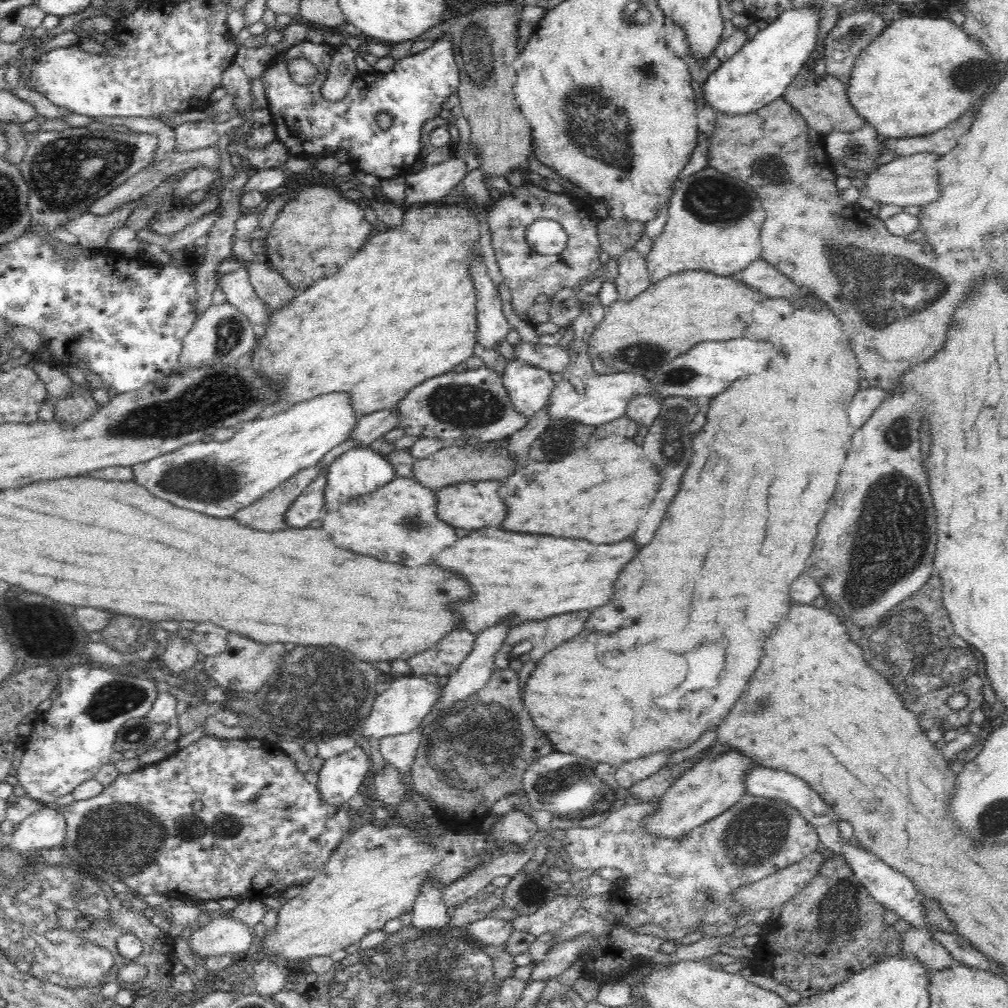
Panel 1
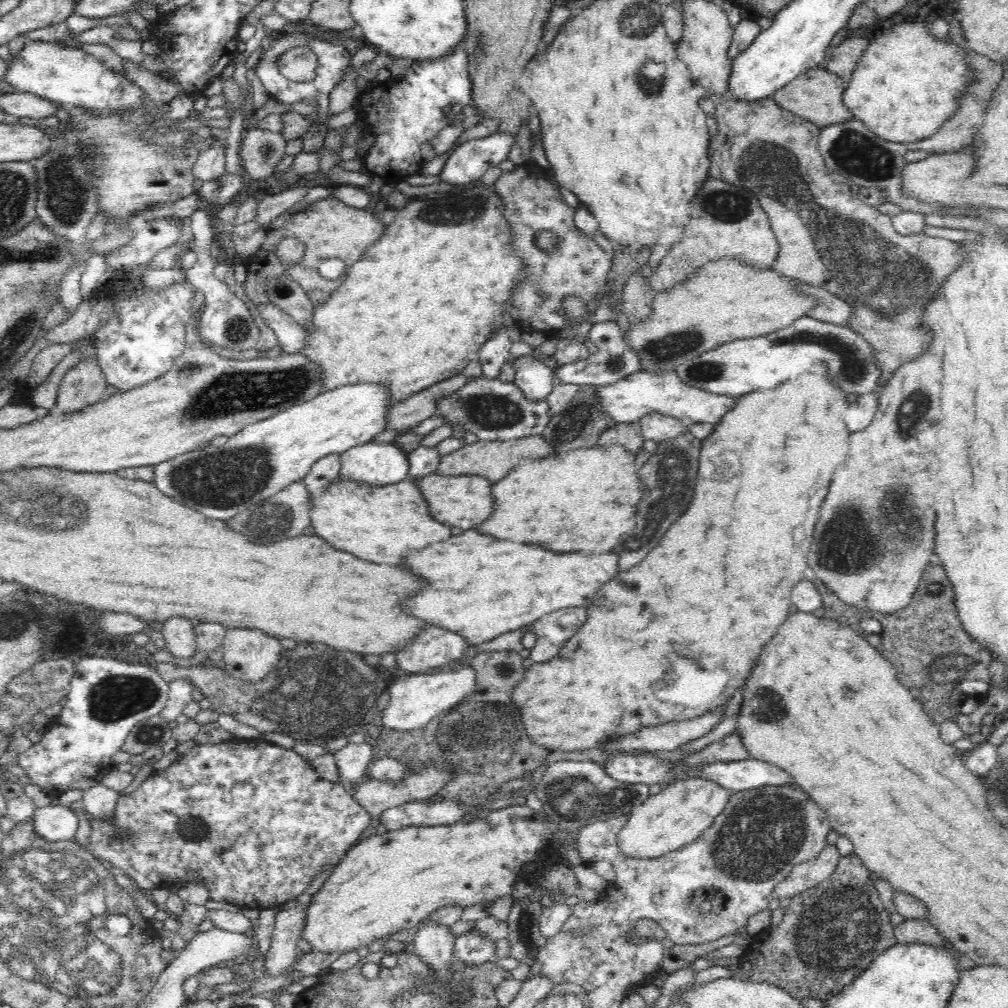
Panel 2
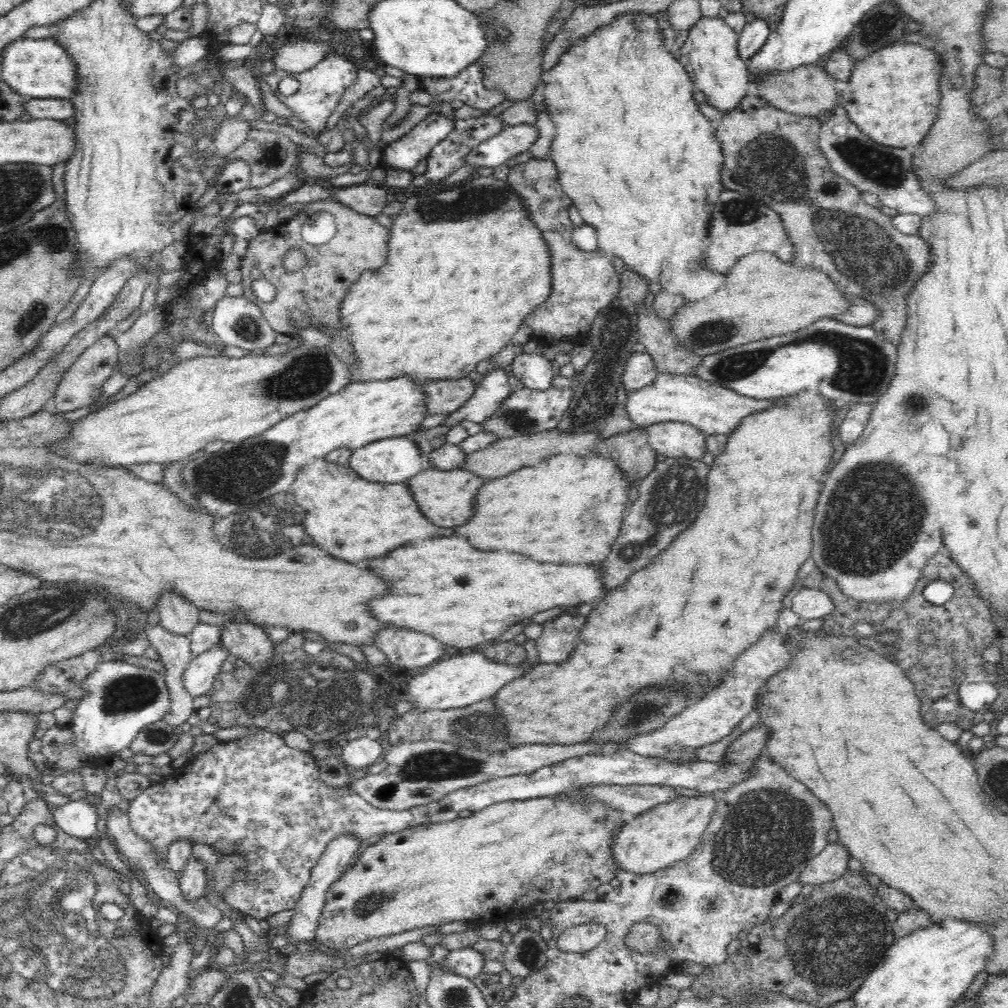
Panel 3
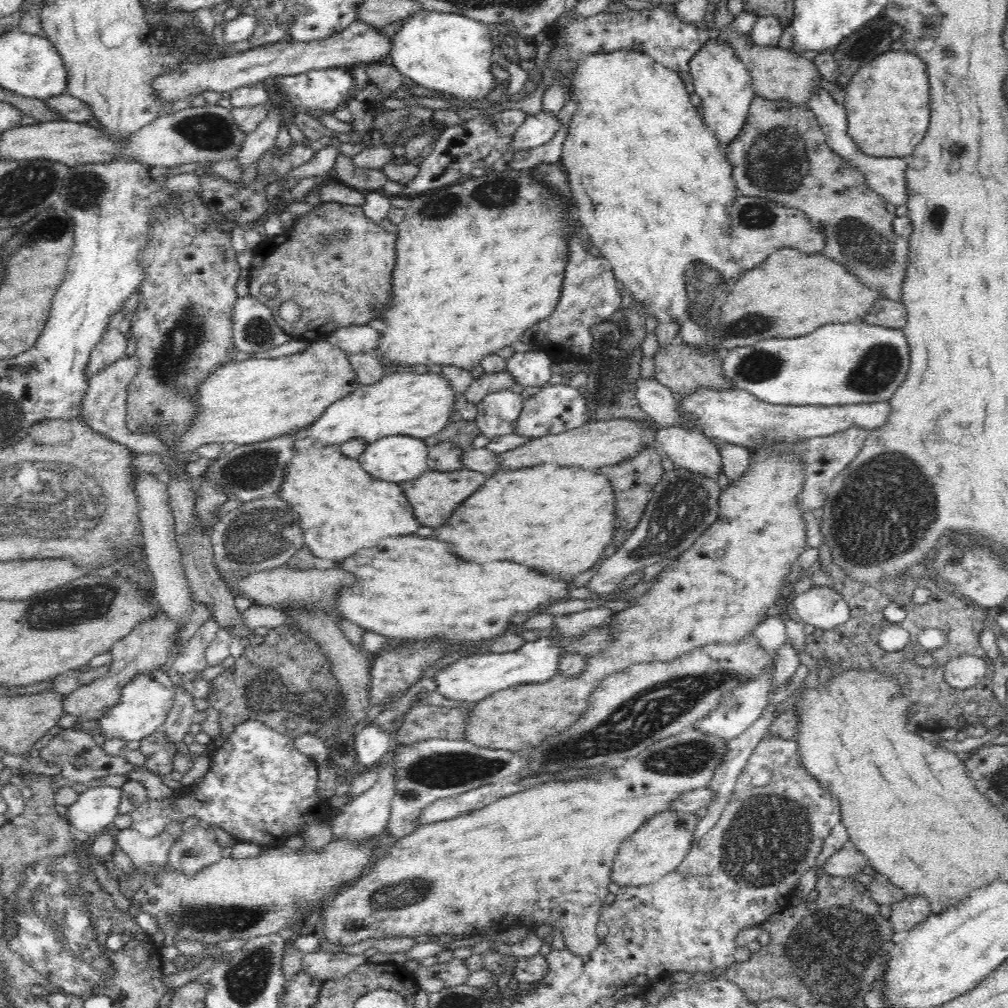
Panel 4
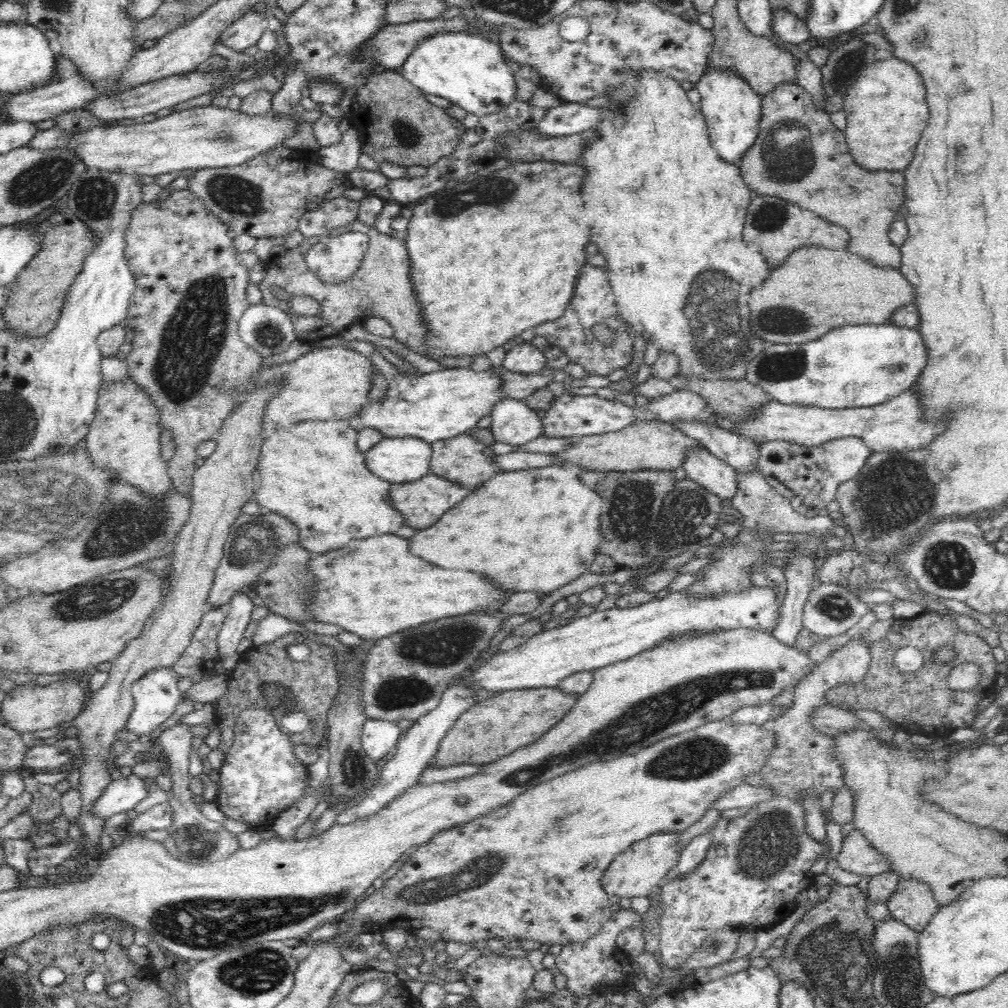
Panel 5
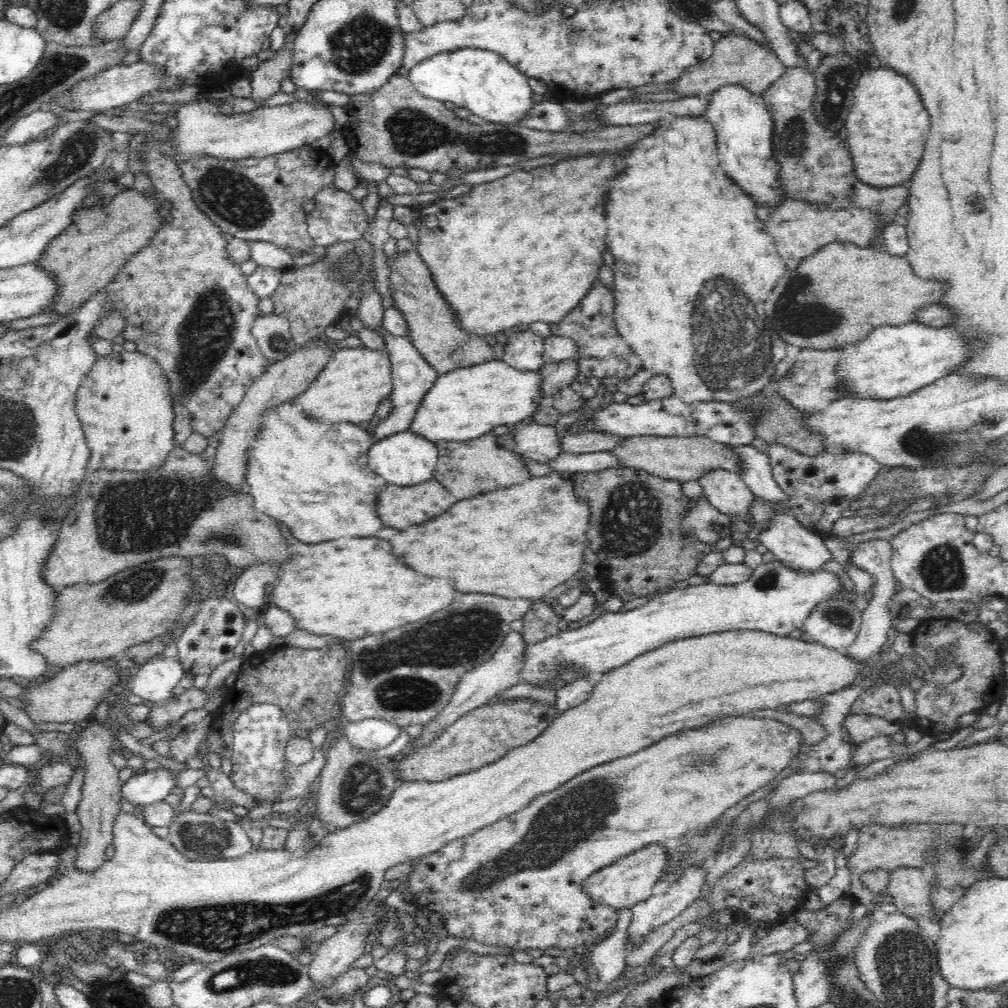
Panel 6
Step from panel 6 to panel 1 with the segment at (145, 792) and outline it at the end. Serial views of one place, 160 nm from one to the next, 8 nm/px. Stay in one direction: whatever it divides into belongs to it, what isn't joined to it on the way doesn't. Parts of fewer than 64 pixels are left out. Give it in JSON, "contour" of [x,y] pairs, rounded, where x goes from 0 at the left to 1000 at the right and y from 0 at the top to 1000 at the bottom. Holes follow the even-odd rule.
{"contour":[[[53,799],[44,801],[16,819],[8,842],[14,846],[34,846],[60,840],[65,831],[65,813]]]}

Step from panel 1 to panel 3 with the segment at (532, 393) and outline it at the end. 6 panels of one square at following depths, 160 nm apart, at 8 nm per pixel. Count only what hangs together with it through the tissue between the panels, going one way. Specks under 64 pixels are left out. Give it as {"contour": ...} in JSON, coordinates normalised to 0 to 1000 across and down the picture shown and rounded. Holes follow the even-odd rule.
{"contour":[[[514,351],[507,363],[507,369],[526,387],[544,387],[548,384],[550,367],[547,359],[537,351]]]}

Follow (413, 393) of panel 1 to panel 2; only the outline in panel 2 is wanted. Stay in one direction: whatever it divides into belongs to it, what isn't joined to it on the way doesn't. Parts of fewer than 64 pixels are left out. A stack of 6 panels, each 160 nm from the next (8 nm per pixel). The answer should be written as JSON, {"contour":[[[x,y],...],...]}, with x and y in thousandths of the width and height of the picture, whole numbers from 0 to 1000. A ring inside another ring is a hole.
{"contour":[[[479,372],[465,375],[458,385],[437,394],[430,413],[438,413],[448,426],[457,423],[461,430],[471,431],[476,438],[486,438],[537,433],[548,415],[543,396],[524,397],[509,379]]]}

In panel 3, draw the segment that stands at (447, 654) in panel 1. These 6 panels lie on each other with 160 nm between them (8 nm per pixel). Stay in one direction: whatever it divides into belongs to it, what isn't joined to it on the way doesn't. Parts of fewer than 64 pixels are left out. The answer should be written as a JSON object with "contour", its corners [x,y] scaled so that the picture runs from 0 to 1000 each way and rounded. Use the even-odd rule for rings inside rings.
{"contour":[[[385,623],[373,633],[373,641],[383,649],[385,659],[398,663],[409,663],[411,667],[435,657],[446,643],[421,627]]]}

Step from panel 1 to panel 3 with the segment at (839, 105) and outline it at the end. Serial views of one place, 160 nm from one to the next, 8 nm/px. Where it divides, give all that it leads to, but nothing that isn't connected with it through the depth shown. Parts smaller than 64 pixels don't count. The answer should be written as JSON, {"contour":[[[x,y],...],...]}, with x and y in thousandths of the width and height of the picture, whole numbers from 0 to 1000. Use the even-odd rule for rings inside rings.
{"contour":[[[798,63],[784,71],[768,71],[749,81],[753,95],[772,109],[792,115],[815,115],[817,111],[829,107],[832,103],[832,92],[829,89],[829,77],[809,63]]]}

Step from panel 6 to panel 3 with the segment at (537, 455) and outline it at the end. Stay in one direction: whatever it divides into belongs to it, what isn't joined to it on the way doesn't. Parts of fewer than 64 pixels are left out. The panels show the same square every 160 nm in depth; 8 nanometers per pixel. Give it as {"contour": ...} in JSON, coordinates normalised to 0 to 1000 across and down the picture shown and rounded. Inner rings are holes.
{"contour":[[[498,365],[486,367],[462,399],[454,407],[443,410],[440,422],[447,425],[458,419],[480,421],[485,413],[495,408],[508,389],[504,376],[504,371]]]}

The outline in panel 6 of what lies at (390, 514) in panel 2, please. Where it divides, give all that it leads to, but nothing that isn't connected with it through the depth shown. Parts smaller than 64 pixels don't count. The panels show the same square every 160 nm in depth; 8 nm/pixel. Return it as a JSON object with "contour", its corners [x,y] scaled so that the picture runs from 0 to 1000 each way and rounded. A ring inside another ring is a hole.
{"contour":[[[293,399],[264,407],[260,426],[244,450],[244,484],[252,495],[252,504],[281,518],[291,533],[302,540],[315,540],[342,533],[367,533],[381,524],[373,507],[374,494],[386,480],[366,462],[364,450],[369,442],[368,429],[350,420],[317,419],[304,413]]]}

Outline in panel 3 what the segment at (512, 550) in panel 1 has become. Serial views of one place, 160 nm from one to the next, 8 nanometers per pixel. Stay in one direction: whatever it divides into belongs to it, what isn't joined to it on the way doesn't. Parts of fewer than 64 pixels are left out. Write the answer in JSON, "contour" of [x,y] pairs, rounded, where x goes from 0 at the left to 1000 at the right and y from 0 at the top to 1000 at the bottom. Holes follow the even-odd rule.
{"contour":[[[427,534],[415,536],[411,540],[401,540],[387,548],[387,552],[369,556],[365,563],[373,565],[387,579],[387,587],[379,593],[367,597],[367,607],[385,619],[395,623],[407,623],[423,627],[442,642],[456,647],[466,646],[478,637],[487,636],[500,629],[506,621],[514,619],[520,613],[526,613],[534,607],[548,605],[552,601],[572,601],[581,598],[590,599],[599,585],[599,565],[596,560],[540,560],[528,554],[522,554],[512,548],[478,548],[466,542],[462,534]]]}

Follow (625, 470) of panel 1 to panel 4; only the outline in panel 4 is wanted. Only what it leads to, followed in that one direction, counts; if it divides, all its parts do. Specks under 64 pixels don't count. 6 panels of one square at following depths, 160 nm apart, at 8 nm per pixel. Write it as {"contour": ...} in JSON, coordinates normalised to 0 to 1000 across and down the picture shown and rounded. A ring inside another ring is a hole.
{"contour":[[[540,459],[514,466],[502,466],[483,473],[481,479],[466,492],[450,512],[433,526],[433,536],[442,536],[450,542],[450,548],[466,558],[486,556],[514,556],[544,569],[560,569],[567,575],[583,566],[598,552],[601,540],[609,532],[609,488],[601,471],[589,464],[558,462]]]}

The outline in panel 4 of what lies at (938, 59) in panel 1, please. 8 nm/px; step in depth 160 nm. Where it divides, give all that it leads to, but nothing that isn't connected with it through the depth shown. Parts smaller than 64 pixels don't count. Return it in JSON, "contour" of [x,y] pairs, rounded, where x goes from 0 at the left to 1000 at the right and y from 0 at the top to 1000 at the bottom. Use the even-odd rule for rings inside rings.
{"contour":[[[883,50],[852,67],[840,83],[837,107],[841,134],[853,150],[867,156],[900,156],[921,131],[923,83],[919,63],[899,50]]]}

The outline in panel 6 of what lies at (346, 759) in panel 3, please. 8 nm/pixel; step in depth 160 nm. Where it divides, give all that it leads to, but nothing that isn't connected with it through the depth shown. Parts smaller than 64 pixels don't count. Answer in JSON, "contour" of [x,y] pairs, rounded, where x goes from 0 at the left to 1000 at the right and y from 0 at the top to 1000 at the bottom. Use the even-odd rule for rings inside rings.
{"contour":[[[379,713],[346,715],[340,722],[349,739],[353,742],[362,742],[364,746],[368,747],[389,738],[395,732],[397,723],[395,719]]]}

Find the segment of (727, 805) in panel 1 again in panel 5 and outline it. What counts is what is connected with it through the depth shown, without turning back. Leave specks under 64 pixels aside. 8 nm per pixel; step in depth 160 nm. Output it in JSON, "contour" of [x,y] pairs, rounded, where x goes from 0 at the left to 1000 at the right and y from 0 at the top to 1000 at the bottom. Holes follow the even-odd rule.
{"contour":[[[673,824],[657,825],[629,835],[623,843],[612,849],[597,869],[597,880],[603,887],[613,887],[615,891],[643,889],[660,872],[659,869],[671,862],[676,849],[675,828]]]}

